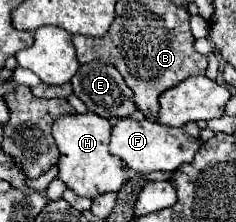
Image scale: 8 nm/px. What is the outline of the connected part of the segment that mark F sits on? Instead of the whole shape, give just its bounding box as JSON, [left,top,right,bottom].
[110,119,202,173]

